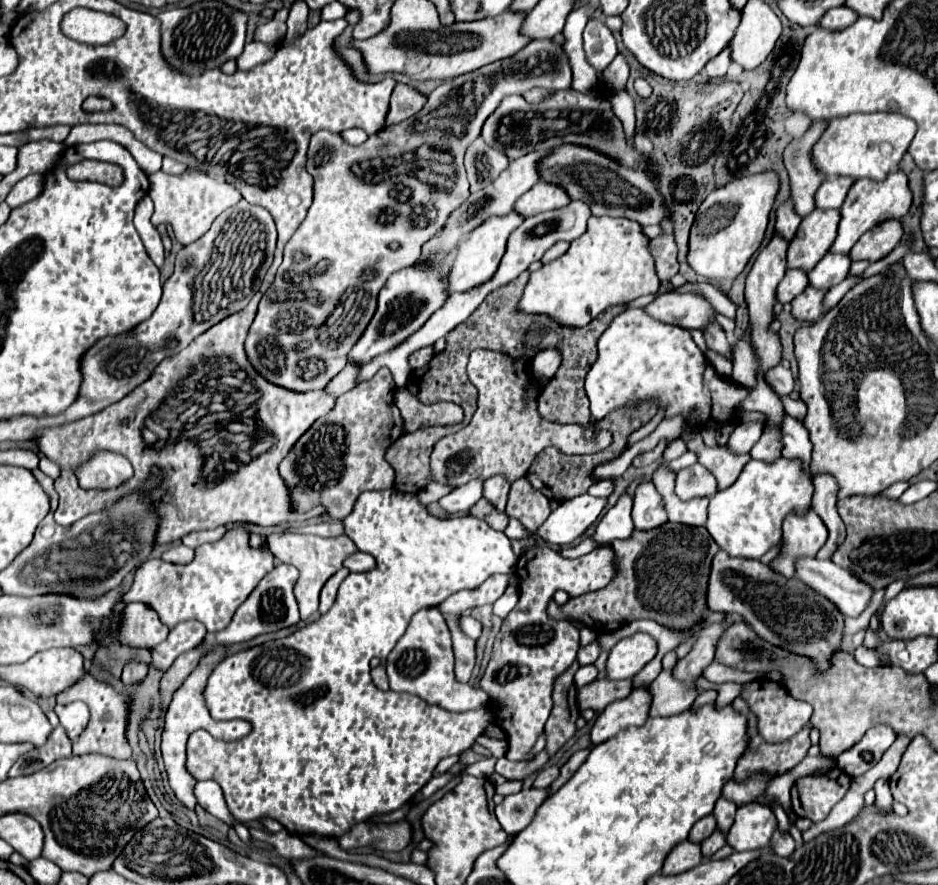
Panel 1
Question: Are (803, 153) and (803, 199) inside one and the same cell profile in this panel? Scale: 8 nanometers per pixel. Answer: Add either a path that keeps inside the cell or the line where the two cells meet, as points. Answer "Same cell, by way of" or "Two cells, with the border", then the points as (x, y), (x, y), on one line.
Same cell, by way of (809, 189)

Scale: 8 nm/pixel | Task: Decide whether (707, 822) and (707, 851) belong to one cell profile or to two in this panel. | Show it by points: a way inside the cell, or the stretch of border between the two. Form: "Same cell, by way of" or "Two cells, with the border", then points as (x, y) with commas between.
Two cells, with the border (701, 844), (701, 842), (704, 841), (704, 839), (707, 839), (712, 833), (714, 833), (715, 830), (717, 830)

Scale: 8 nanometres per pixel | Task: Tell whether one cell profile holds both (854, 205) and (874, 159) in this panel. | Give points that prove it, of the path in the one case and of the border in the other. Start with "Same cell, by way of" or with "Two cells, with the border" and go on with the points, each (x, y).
Two cells, with the border (854, 180), (872, 180), (875, 182), (885, 181), (886, 177), (889, 177), (890, 173), (899, 170)

